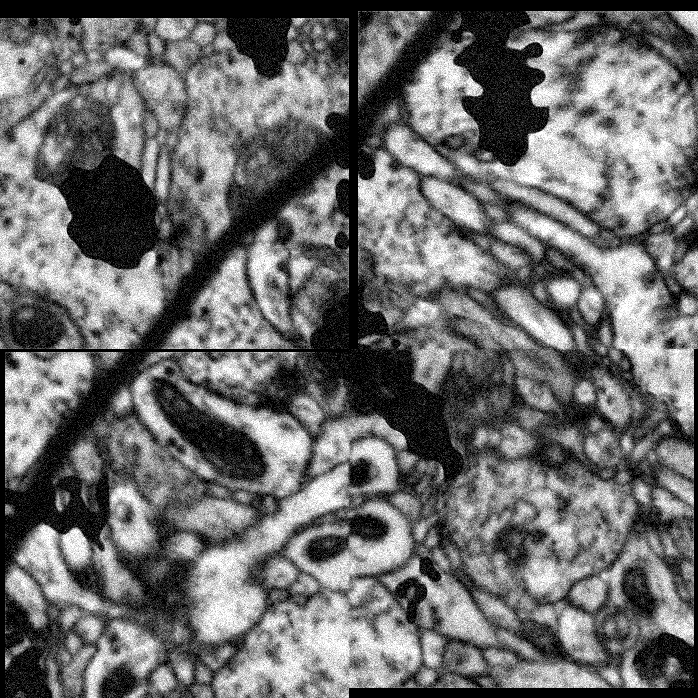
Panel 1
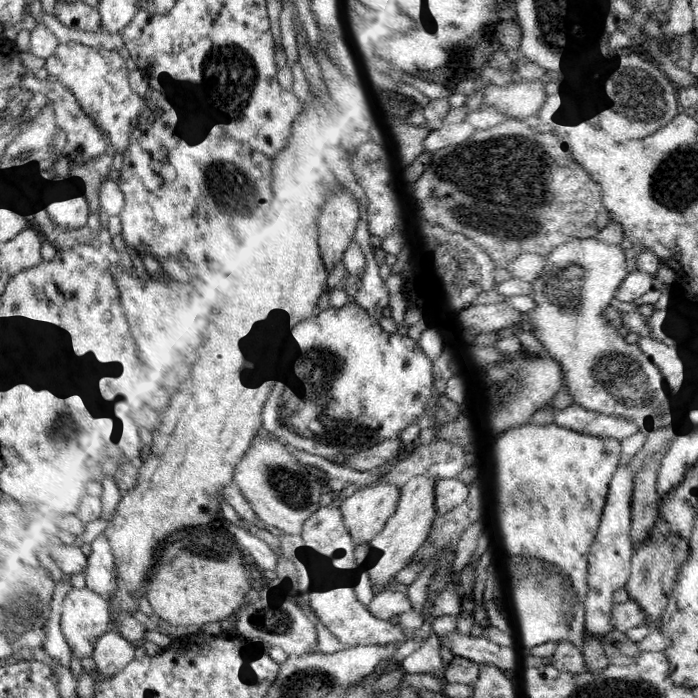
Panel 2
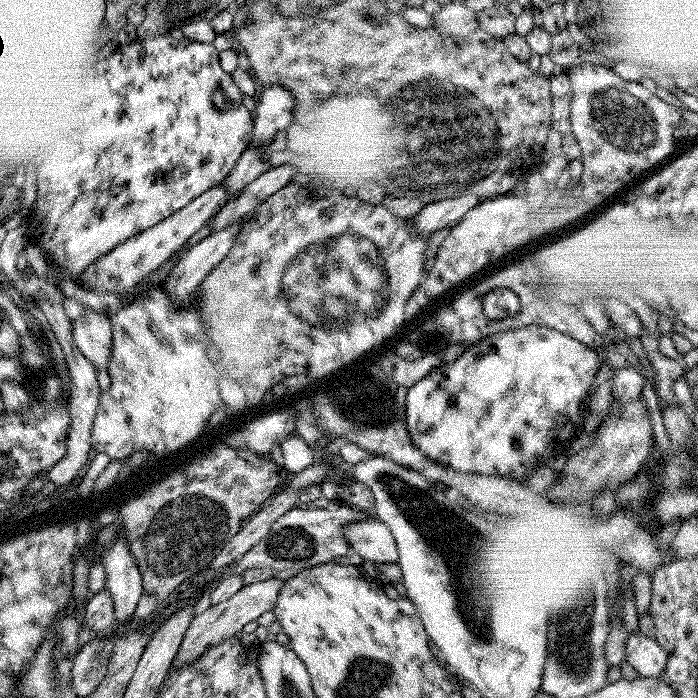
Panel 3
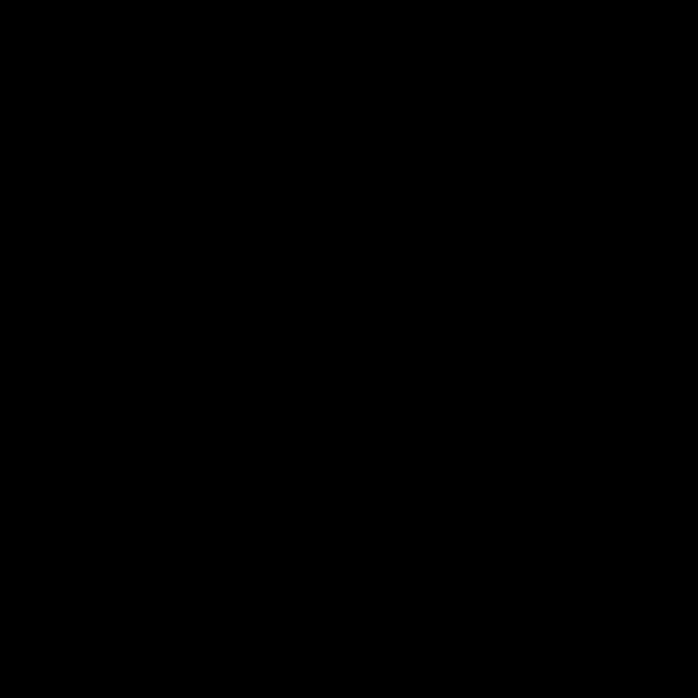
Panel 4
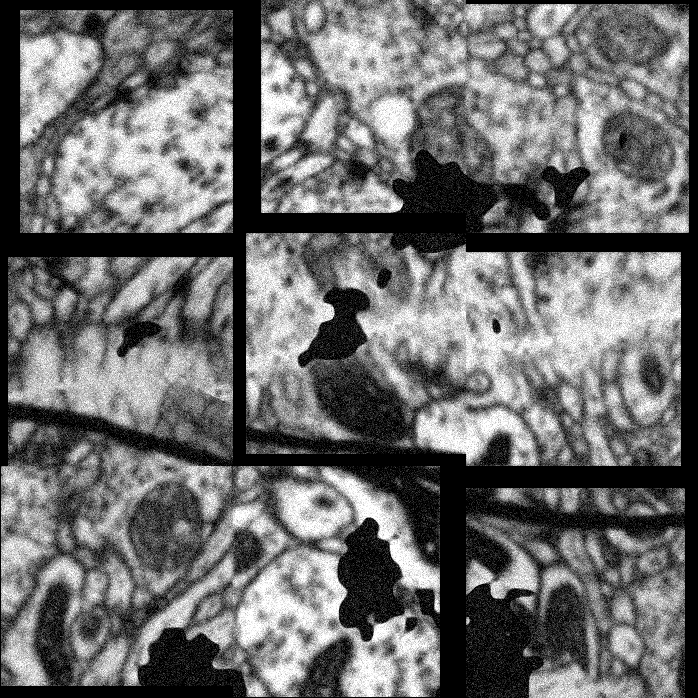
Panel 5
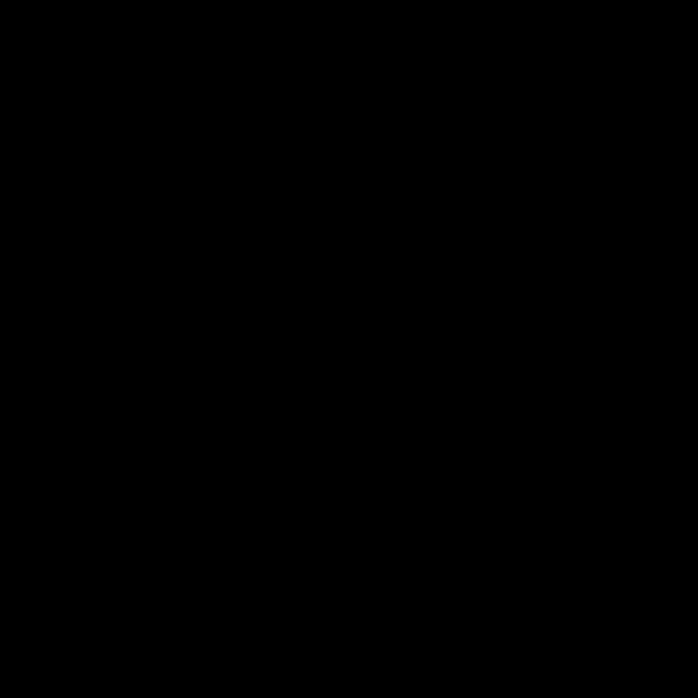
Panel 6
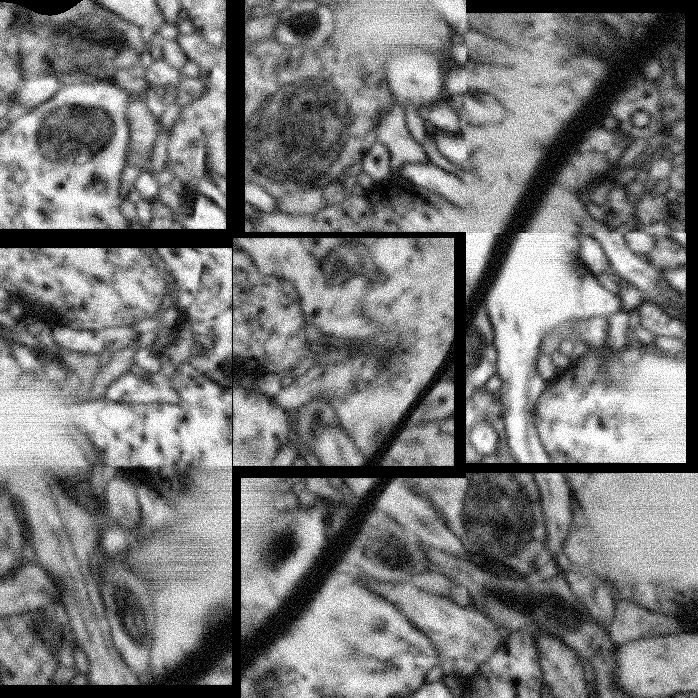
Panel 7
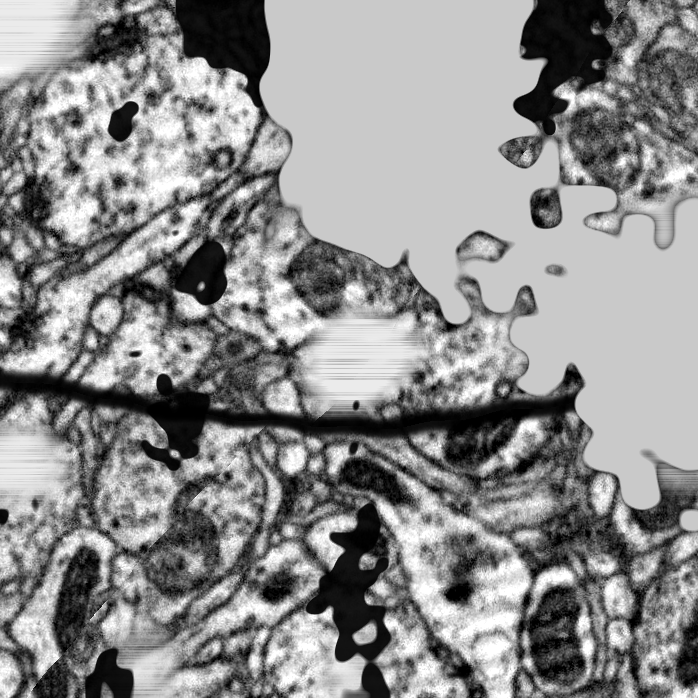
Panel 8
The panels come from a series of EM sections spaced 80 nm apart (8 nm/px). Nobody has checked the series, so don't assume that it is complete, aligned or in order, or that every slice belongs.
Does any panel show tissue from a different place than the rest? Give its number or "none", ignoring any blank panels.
2

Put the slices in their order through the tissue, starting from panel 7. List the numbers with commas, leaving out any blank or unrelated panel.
7, 3, 5, 8, 1

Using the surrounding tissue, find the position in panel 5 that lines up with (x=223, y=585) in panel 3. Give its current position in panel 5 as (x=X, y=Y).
(x=210, y=595)

